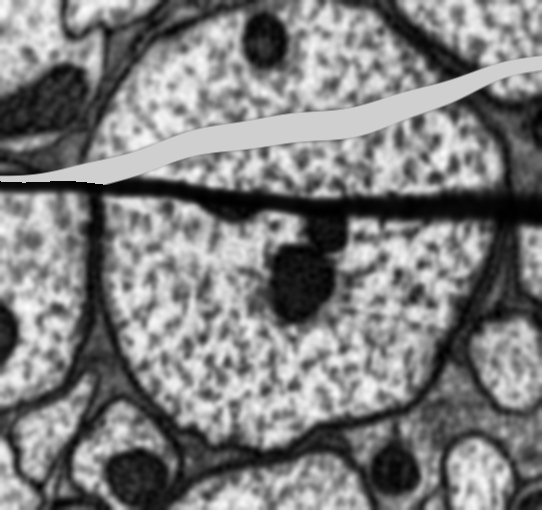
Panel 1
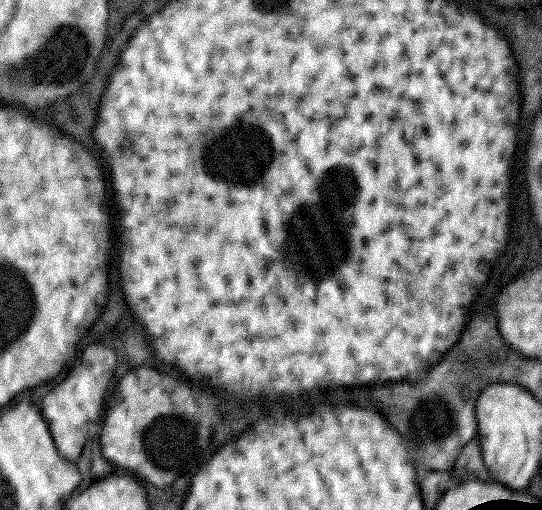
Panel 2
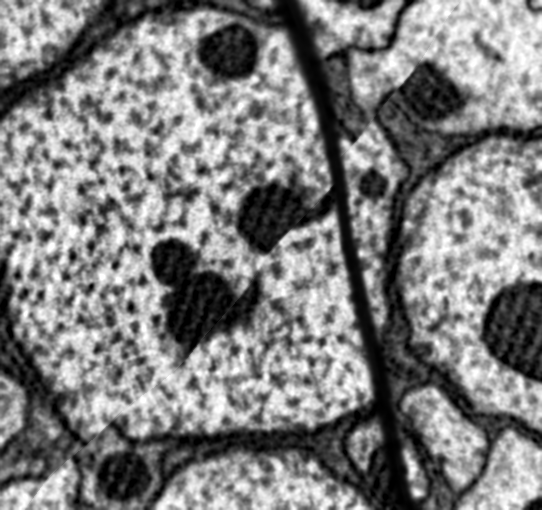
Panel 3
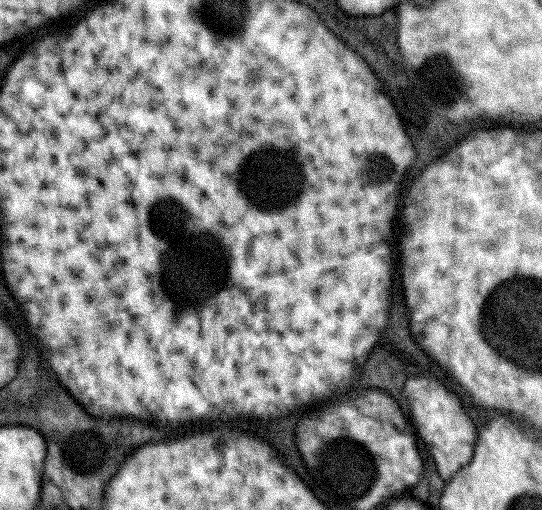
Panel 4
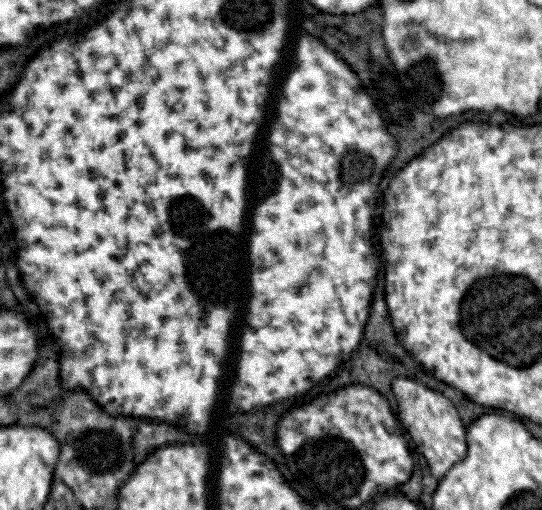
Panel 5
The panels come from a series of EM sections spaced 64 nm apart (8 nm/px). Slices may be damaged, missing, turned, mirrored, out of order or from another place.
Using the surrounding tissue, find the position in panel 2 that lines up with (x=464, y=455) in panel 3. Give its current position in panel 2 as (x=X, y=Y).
(x=67, y=421)

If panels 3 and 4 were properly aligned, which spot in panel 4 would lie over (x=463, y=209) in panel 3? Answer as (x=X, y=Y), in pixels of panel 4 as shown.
(x=468, y=200)

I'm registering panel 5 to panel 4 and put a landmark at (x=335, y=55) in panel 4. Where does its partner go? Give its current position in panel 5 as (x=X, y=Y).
(x=309, y=53)

